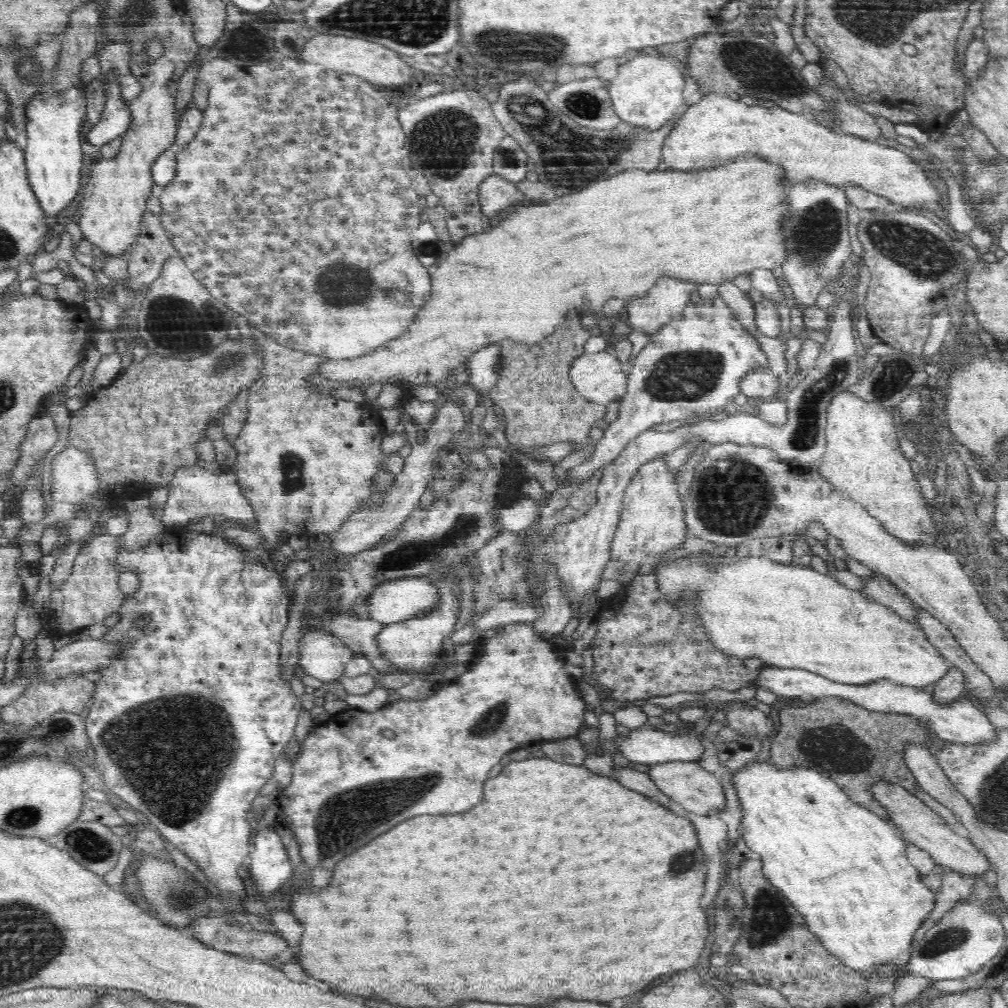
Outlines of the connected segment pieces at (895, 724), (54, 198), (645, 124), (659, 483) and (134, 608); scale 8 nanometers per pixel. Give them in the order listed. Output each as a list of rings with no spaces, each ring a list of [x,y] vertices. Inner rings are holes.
[[[821,696],[813,703],[804,707],[786,707],[779,711],[780,728],[771,742],[770,759],[776,768],[803,766],[823,774],[833,780],[851,802],[866,808],[868,811],[892,823],[892,816],[878,803],[872,793],[876,784],[892,784],[905,788],[914,795],[918,784],[916,777],[910,771],[905,761],[905,749],[909,745],[922,745],[931,750],[931,756],[936,757],[942,750],[942,742],[934,736],[932,730],[924,722],[910,715],[869,711],[842,697]]]
[[[72,86],[60,94],[50,94],[45,100],[40,100],[36,94],[26,104],[25,132],[28,144],[25,148],[25,167],[27,177],[37,198],[39,208],[48,214],[56,216],[64,208],[70,206],[74,196],[82,186],[82,166],[84,158],[80,144],[80,127],[87,119],[87,102],[85,91]]]
[[[638,54],[632,60],[622,60],[617,67],[617,75],[610,81],[609,95],[615,110],[619,116],[620,122],[626,122],[632,128],[650,130],[658,130],[661,126],[666,125],[670,120],[678,117],[679,113],[685,108],[684,90],[685,78],[683,71],[671,62],[670,56],[646,56],[646,54]]]
[[[660,456],[644,464],[626,487],[622,512],[613,545],[610,546],[610,560],[606,572],[602,572],[603,580],[617,580],[626,585],[634,580],[644,561],[652,557],[660,558],[684,544],[689,530],[683,503],[674,486],[673,474]]]
[[[169,526],[165,532],[150,538],[150,544],[128,552],[121,549],[116,565],[120,572],[135,572],[139,576],[140,587],[130,599],[124,600],[118,610],[119,621],[103,636],[118,647],[118,658],[106,666],[98,668],[101,678],[94,682],[97,692],[89,703],[85,729],[92,745],[92,764],[101,776],[100,786],[117,801],[124,801],[128,808],[146,815],[146,823],[170,840],[170,847],[181,850],[192,863],[196,862],[208,882],[220,890],[220,896],[232,904],[232,912],[246,898],[244,880],[238,876],[239,866],[251,852],[250,835],[253,824],[248,824],[248,810],[259,795],[258,792],[272,777],[274,762],[282,754],[288,741],[294,736],[294,728],[302,704],[300,696],[294,695],[287,682],[280,674],[279,654],[280,639],[289,621],[289,596],[283,590],[283,575],[269,567],[265,562],[246,562],[243,548],[231,546],[220,533],[186,536],[180,526]],[[146,616],[150,624],[144,628],[134,628],[134,620]]]

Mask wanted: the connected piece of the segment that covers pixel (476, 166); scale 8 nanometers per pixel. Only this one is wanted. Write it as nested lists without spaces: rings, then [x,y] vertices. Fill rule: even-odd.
[[[458,85],[451,91],[445,90],[434,96],[422,99],[410,98],[402,108],[404,110],[398,114],[398,118],[406,134],[406,148],[410,150],[410,160],[414,168],[428,179],[432,193],[439,198],[438,204],[448,211],[447,229],[452,236],[452,243],[456,242],[460,245],[466,237],[490,230],[492,228],[490,220],[484,216],[481,209],[479,186],[485,178],[493,174],[494,151],[507,133],[496,120],[492,105],[485,94]]]

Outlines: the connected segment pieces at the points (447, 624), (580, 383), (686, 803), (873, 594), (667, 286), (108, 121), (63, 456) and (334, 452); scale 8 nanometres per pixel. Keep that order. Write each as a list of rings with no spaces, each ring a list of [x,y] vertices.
[[[438,574],[437,583],[441,586],[441,605],[438,605],[428,614],[383,625],[382,630],[376,635],[381,657],[393,664],[394,671],[406,671],[413,675],[419,675],[422,668],[440,659],[438,654],[442,652],[442,642],[446,636],[454,632],[458,618],[453,611],[455,604],[454,585],[452,582],[442,579],[448,576],[448,574]]]
[[[610,350],[584,353],[571,363],[569,376],[575,390],[585,399],[605,407],[625,396],[627,376]]]
[[[697,761],[660,762],[660,764],[648,764],[648,767],[648,776],[681,812],[707,816],[711,813],[719,814],[726,809],[723,784],[718,782],[714,773],[698,765]]]
[[[879,575],[870,578],[864,585],[862,593],[875,602],[884,604],[892,611],[896,611],[903,619],[908,619],[911,623],[917,623],[920,626],[915,618],[918,606],[886,577]]]
[[[660,277],[646,295],[627,300],[625,319],[633,329],[650,336],[662,330],[664,323],[672,318],[679,318],[690,297],[697,294],[697,285],[674,277]]]
[[[114,73],[107,76],[105,82],[105,95],[107,96],[104,113],[98,124],[92,125],[86,134],[86,139],[94,146],[102,146],[123,136],[132,124],[132,114],[127,101],[120,96],[118,77]]]
[[[68,445],[54,457],[50,484],[53,502],[86,504],[98,489],[95,465],[81,449]]]
[[[254,331],[251,334],[251,338],[261,346],[261,357],[265,360],[263,362],[262,370],[260,374],[264,375],[262,380],[259,380],[255,385],[250,386],[250,396],[247,402],[247,408],[249,413],[245,421],[244,426],[239,432],[238,436],[232,440],[234,447],[238,454],[237,462],[231,467],[232,473],[236,474],[238,479],[238,485],[242,489],[242,495],[248,499],[250,507],[256,511],[256,520],[250,527],[252,530],[258,532],[264,537],[266,543],[266,555],[273,550],[280,548],[284,544],[281,540],[282,535],[288,536],[305,536],[309,539],[314,539],[317,534],[330,534],[335,530],[338,530],[345,518],[350,516],[350,513],[356,512],[362,507],[362,501],[372,496],[372,478],[376,476],[377,472],[380,472],[381,468],[389,470],[393,473],[394,478],[398,477],[403,467],[406,465],[406,460],[399,456],[398,453],[391,456],[389,459],[383,461],[383,453],[381,452],[381,440],[385,437],[384,430],[380,430],[380,418],[378,414],[374,412],[374,408],[370,408],[368,404],[362,408],[360,404],[354,404],[354,402],[346,402],[346,400],[338,400],[338,398],[332,398],[324,392],[316,392],[318,388],[310,388],[310,384],[306,382],[306,378],[314,376],[317,378],[318,366],[323,366],[326,362],[329,362],[328,358],[324,356],[314,356],[302,351],[292,350],[277,344],[272,338],[268,337],[264,332]]]

